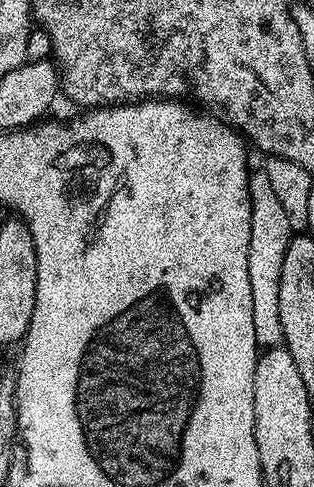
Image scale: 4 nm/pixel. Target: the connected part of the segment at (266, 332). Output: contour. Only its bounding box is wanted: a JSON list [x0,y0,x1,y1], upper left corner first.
[248,170,290,346]

